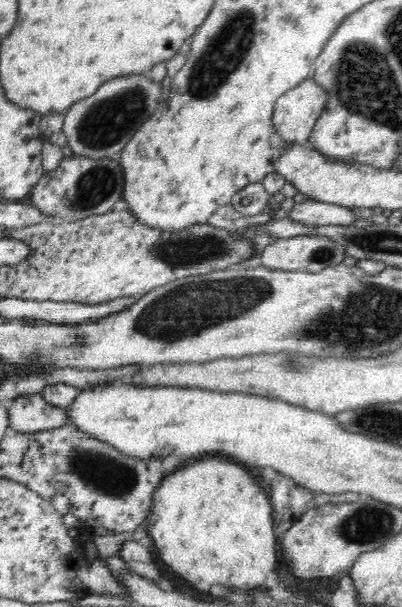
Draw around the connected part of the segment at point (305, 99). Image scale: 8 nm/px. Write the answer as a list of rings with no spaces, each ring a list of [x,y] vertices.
[[[310,76],[276,99],[274,130],[284,141],[299,147],[309,140],[314,125],[327,108],[328,93]]]

